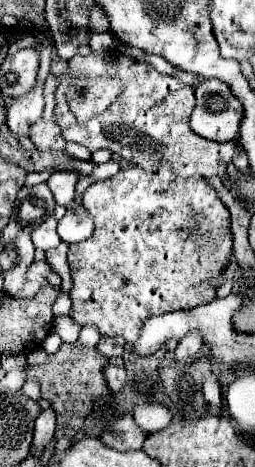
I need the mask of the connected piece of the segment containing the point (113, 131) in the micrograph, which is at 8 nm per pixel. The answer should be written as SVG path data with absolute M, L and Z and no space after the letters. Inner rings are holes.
M127 56L127 76L119 78L123 88L121 92L111 92L111 104L99 104L91 108L91 116L85 118L77 118L71 110L69 104L65 100L65 88L57 88L55 92L55 122L61 128L61 136L67 142L77 142L83 144L89 152L97 152L97 150L111 150L113 154L119 154L121 158L125 158L127 162L141 166L145 170L155 168L157 164L161 164L165 158L169 158L169 166L173 166L181 176L203 176L203 178L213 178L213 176L223 176L227 164L231 162L231 158L237 154L237 142L227 142L227 144L219 144L219 142L211 142L205 140L201 136L197 136L191 128L189 128L189 114L195 108L195 96L193 96L193 88L189 84L183 84L179 78L171 78L165 76L161 72L157 72L151 64L145 62L135 62ZM185 154L185 166L179 166L179 158Z

